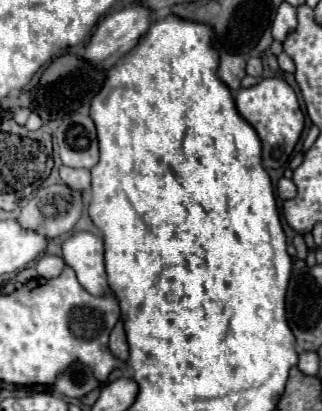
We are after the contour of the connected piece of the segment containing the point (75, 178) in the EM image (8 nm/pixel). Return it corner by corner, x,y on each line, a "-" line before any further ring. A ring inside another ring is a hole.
62,165
60,179
72,189
90,189
90,171
88,169
72,169

